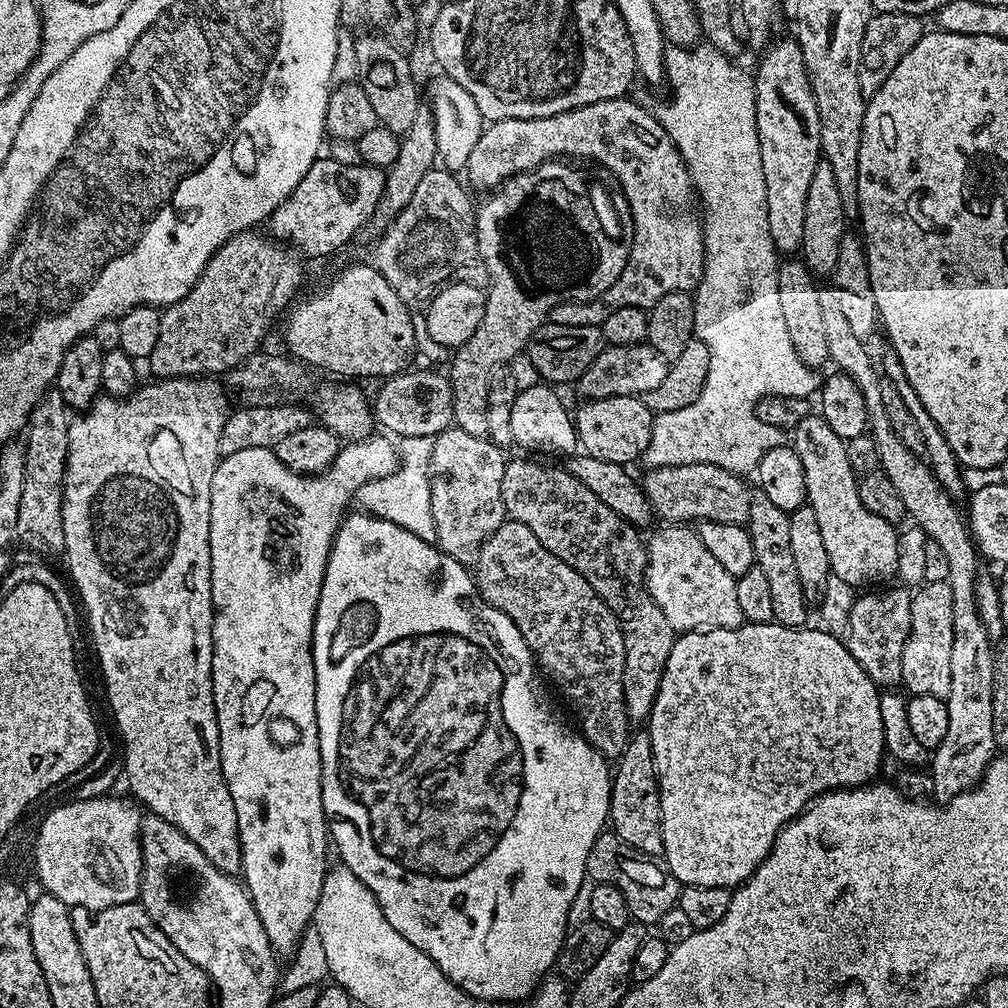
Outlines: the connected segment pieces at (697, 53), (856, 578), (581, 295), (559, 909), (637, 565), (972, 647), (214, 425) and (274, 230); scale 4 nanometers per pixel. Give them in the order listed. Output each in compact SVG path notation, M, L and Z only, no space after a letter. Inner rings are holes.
M706 42L697 43L695 46L672 46L665 51L664 54L664 75L666 77L666 84L672 87L672 97L661 106L660 109L655 109L654 115L657 120L659 120L660 125L666 130L666 134L670 134L670 138L674 142L674 146L682 154L685 164L688 165L688 173L692 176L692 183L694 185L695 195L704 203L704 216L702 212L702 227L704 229L704 273L700 279L700 285L694 289L694 336L703 342L704 345L710 350L710 366L708 367L708 373L706 374L706 382L702 386L702 390L698 394L698 398L694 402L690 402L690 406L682 406L682 410L670 410L669 412L659 413L653 419L652 422L652 433L650 434L650 440L648 445L644 450L642 457L643 463L647 465L648 468L661 468L662 466L686 466L687 464L713 464L714 466L722 466L726 470L735 472L737 474L752 474L755 473L758 462L762 458L762 454L766 454L771 448L774 447L774 440L771 440L774 430L770 426L766 426L766 422L762 422L762 418L756 416L756 403L761 400L764 396L769 396L770 394L782 394L783 396L799 396L801 398L808 398L819 389L822 383L822 376L819 371L810 366L806 366L802 362L802 358L798 358L798 354L794 354L794 346L790 342L790 333L786 330L786 322L782 318L782 298L778 298L778 278L776 277L776 269L778 267L778 253L774 242L770 238L770 221L766 219L766 178L762 178L762 154L758 150L758 130L756 129L756 81L751 75L748 76L743 72L742 69L736 65L737 61L730 56L723 56L719 50L714 46L710 46Z
M809 414L804 416L802 422L792 430L792 447L802 462L803 477L806 478L807 503L810 504L814 514L817 515L817 523L821 528L822 542L825 543L826 554L830 557L832 575L840 578L853 588L861 588L873 585L872 582L880 582L886 578L894 578L897 575L899 533L894 530L895 525L881 515L874 514L862 505L858 478L850 466L846 457L846 442L838 438L823 416Z
M549 162L539 164L536 168L530 169L528 172L520 172L516 176L505 180L504 183L497 185L487 193L488 196L481 202L480 206L474 212L474 235L476 237L475 251L478 253L478 260L484 263L484 268L488 271L488 288L486 287L486 295L484 297L484 313L482 314L482 322L478 322L478 330L474 330L474 334L470 334L470 338L462 345L461 348L455 349L454 355L450 360L450 367L447 369L446 375L448 383L452 386L452 422L453 425L462 430L466 430L466 434L474 434L475 436L487 436L488 427L486 426L486 410L488 409L488 383L490 382L490 370L493 364L508 364L509 361L525 351L528 346L528 339L533 332L549 319L550 310L559 304L586 304L595 301L597 298L603 297L604 292L616 279L620 277L624 264L628 261L627 247L619 239L612 239L607 236L602 228L598 215L594 212L594 206L591 205L589 196L589 185L584 185L584 180L572 168L567 168L564 162Z
M356 510L356 513L345 515L340 522L340 529L332 538L332 549L328 555L324 577L322 578L322 588L320 590L320 601L316 607L316 617L314 618L314 635L312 638L312 666L316 675L316 725L318 726L318 746L320 747L320 765L322 766L322 778L320 779L320 789L322 790L322 806L324 815L328 822L328 835L334 845L334 852L340 855L339 863L348 868L359 880L372 891L372 894L382 914L386 916L386 922L406 938L418 950L435 962L446 974L446 978L454 981L462 991L470 994L479 1000L503 1000L505 1002L515 1002L525 999L536 991L542 978L549 975L550 969L556 963L556 956L560 952L560 947L564 937L570 927L568 915L572 912L572 903L576 900L576 895L580 892L580 887L586 884L586 858L590 854L590 846L598 834L598 830L605 827L608 820L608 806L606 798L611 797L612 782L610 776L610 764L606 757L585 740L579 731L571 732L570 729L560 729L560 724L544 708L536 705L536 692L532 689L532 672L534 673L534 653L529 648L528 643L522 638L518 626L502 614L493 604L488 604L480 597L476 591L474 576L468 572L463 563L441 552L435 543L418 538L418 534L410 534L410 530L402 530L402 526L394 526L394 522L386 522L377 516L370 516L363 510ZM362 602L368 604L374 613L374 623L366 638L360 641L358 646L348 649L347 652L338 653L334 650L335 631L338 630L339 618L348 607Z
M509 459L504 466L502 474L502 502L507 519L517 520L530 530L534 530L534 538L550 550L566 566L578 570L586 582L590 582L592 589L606 602L606 606L618 618L622 630L622 642L624 643L624 683L625 712L629 721L647 721L652 712L652 703L658 692L662 670L666 664L666 658L672 649L674 629L670 622L666 622L666 614L662 614L662 606L654 602L654 598L648 593L648 583L644 581L644 570L648 565L648 553L645 541L641 533L633 524L629 524L614 510L600 501L578 480L572 477L563 467L551 468L548 464L535 464L532 460Z
M834 306L825 307L824 321L829 361L833 365L836 363L835 367L855 382L866 404L868 428L874 438L874 446L878 448L879 471L890 478L898 498L902 498L907 519L919 527L927 539L938 542L938 547L946 553L947 568L950 569L946 583L950 586L954 632L950 646L950 690L946 697L950 722L946 726L946 738L942 738L942 742L931 753L930 771L934 778L935 799L947 802L979 784L980 777L992 763L998 748L992 726L994 646L983 629L975 606L978 550L961 509L960 512L956 509L957 501L935 480L927 463L913 449L908 448L906 442L902 442L898 434L894 434L894 430L890 430L886 410L882 407L882 376L874 358L872 362L871 354L864 349L867 348L865 341L859 340L850 331L845 316Z
M160 378L156 384L148 384L137 387L136 391L127 398L111 396L109 394L101 395L88 408L83 409L73 419L70 426L70 438L68 439L68 457L66 458L66 470L64 471L64 501L62 502L62 530L64 531L64 551L63 555L68 556L68 568L72 571L72 580L75 591L78 593L79 603L88 611L88 620L86 616L86 624L92 627L92 636L96 639L96 652L100 655L100 668L104 671L104 684L108 687L108 704L112 707L112 712L116 715L116 724L120 727L120 736L124 739L124 772L128 775L128 784L132 787L132 792L137 796L135 799L139 801L145 809L153 816L160 816L166 822L170 822L178 830L182 830L182 834L186 834L186 838L190 838L190 842L194 842L194 846L198 846L198 850L202 850L202 854L206 854L206 858L210 858L210 862L214 862L214 866L218 870L222 870L227 876L235 877L240 872L240 835L238 834L238 814L234 810L234 798L230 798L230 790L226 786L226 778L222 774L222 758L220 757L220 731L218 730L218 722L216 721L216 707L214 706L214 694L212 693L212 579L210 578L210 494L212 493L212 483L214 482L214 470L216 465L220 463L222 457L218 450L218 438L222 438L222 426L226 422L230 405L228 405L228 396L224 393L225 385L219 384L216 378Z
M318 158L306 170L302 182L268 217L267 231L305 257L332 256L355 238L364 223L371 221L382 196L385 175L385 169L370 168L363 162L342 166L342 162Z

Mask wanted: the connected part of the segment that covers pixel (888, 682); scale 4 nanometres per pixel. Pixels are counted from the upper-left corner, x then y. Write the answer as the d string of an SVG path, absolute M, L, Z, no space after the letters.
M907 587L888 588L885 592L868 590L857 595L849 614L846 643L850 654L866 670L866 674L877 686L896 686L900 684L902 666L900 648L908 635L908 615L912 605L913 593Z

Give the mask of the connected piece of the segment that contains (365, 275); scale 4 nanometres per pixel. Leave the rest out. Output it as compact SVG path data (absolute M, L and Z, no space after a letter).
M371 263L350 265L345 272L338 273L321 292L314 293L309 300L302 300L291 309L292 317L284 324L284 340L288 343L287 351L313 369L325 368L328 372L337 372L340 378L387 378L401 371L407 365L404 363L408 355L413 355L416 347L413 313L409 305L404 304L398 294L394 294L390 282L386 282L386 278L382 278L380 271Z

